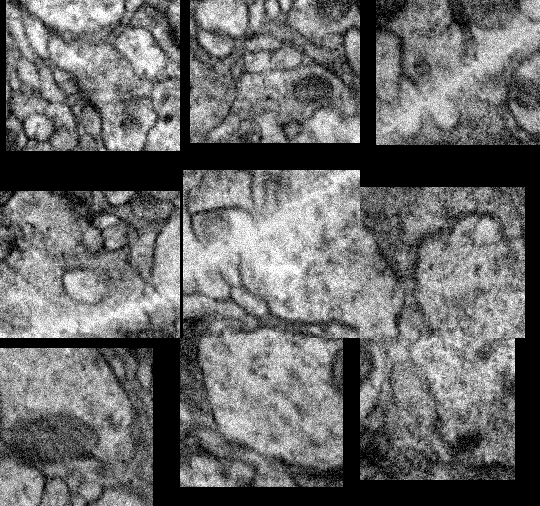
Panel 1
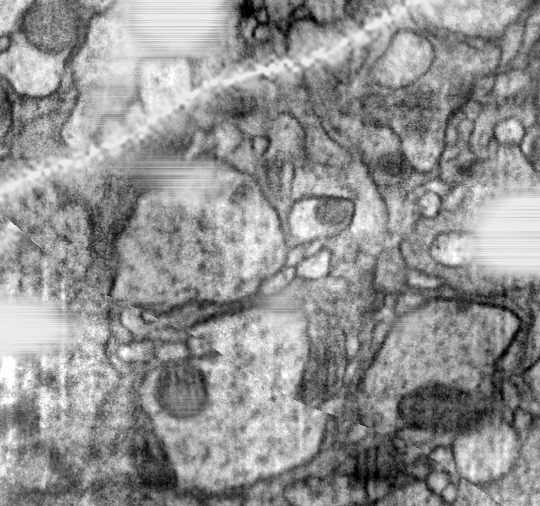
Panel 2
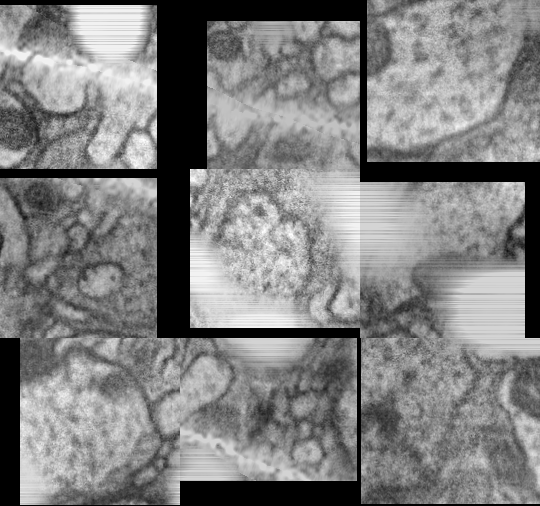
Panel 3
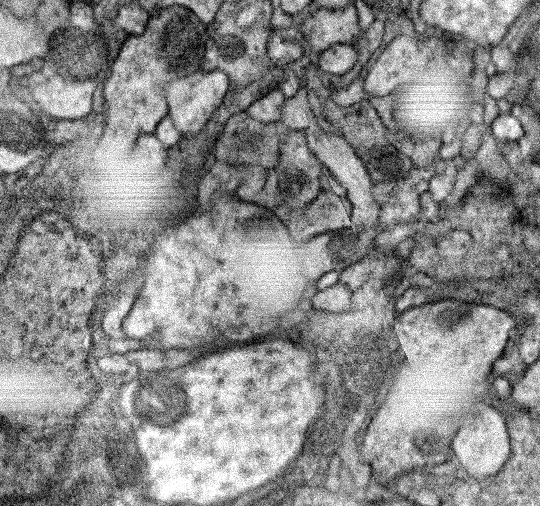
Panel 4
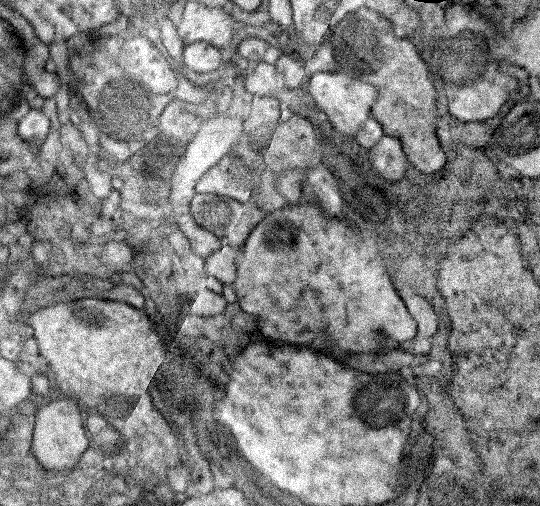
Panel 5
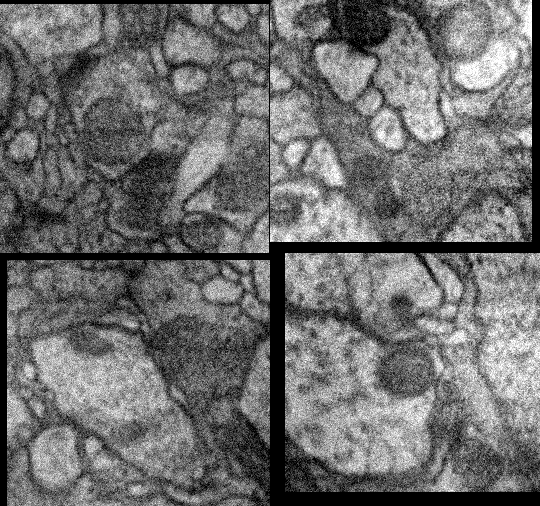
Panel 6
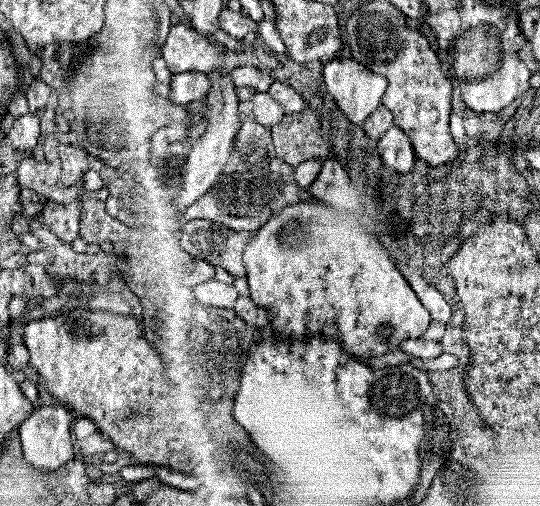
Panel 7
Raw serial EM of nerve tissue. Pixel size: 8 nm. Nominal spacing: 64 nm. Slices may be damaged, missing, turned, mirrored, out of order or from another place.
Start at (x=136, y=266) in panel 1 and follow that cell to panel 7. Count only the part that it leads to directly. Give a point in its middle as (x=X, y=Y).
(x=138, y=200)

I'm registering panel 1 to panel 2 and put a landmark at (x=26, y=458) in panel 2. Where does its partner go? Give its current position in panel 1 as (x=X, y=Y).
(x=504, y=431)

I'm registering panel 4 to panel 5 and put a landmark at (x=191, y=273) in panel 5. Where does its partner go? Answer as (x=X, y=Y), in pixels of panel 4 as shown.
(x=367, y=307)

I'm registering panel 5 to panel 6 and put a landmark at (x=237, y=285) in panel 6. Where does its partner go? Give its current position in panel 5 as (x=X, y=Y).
(x=220, y=296)

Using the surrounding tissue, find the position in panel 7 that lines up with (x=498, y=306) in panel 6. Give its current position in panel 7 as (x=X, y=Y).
(x=484, y=330)

